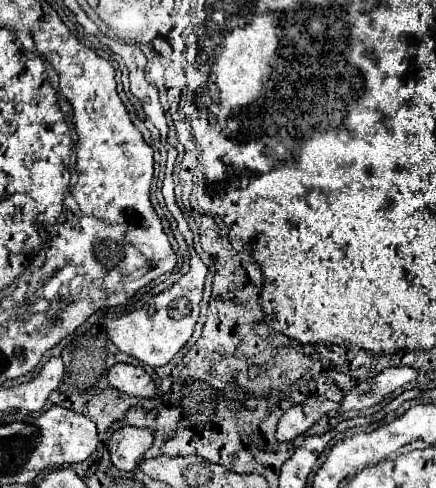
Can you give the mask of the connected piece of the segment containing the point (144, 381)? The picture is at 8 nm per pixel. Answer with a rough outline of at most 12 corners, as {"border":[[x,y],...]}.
{"border":[[115,364],[107,380],[129,396],[157,396],[141,366]]}

